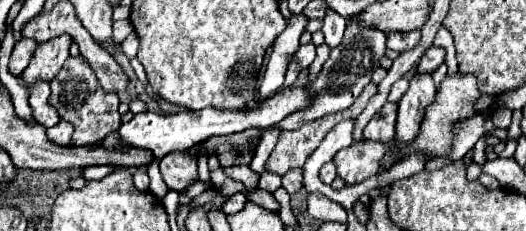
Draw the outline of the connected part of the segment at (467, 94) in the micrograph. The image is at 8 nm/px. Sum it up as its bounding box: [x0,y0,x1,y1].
[405,73,481,159]

